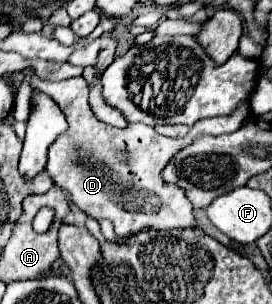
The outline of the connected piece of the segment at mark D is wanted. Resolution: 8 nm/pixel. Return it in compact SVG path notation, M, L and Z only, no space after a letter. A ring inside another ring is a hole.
M34 77L32 89L50 95L58 103L70 125L68 131L60 135L48 149L48 163L46 163L48 175L58 187L62 187L68 193L70 201L86 215L98 221L100 219L112 221L116 237L120 241L148 229L170 231L170 229L196 227L192 203L188 201L188 197L180 187L176 187L174 183L164 183L162 169L172 161L172 157L182 147L192 143L196 137L234 133L244 121L244 115L240 115L240 111L236 111L236 115L232 117L228 115L228 117L200 119L188 131L186 137L170 139L158 135L154 127L140 123L130 123L124 129L116 129L112 125L100 123L88 105L88 85L82 77L64 79L58 83L50 83ZM76 143L88 143L88 147L92 147L92 155L84 155L84 151L80 151ZM120 149L132 153L132 159L128 163L120 163L116 155L112 155L112 151L120 151Z

